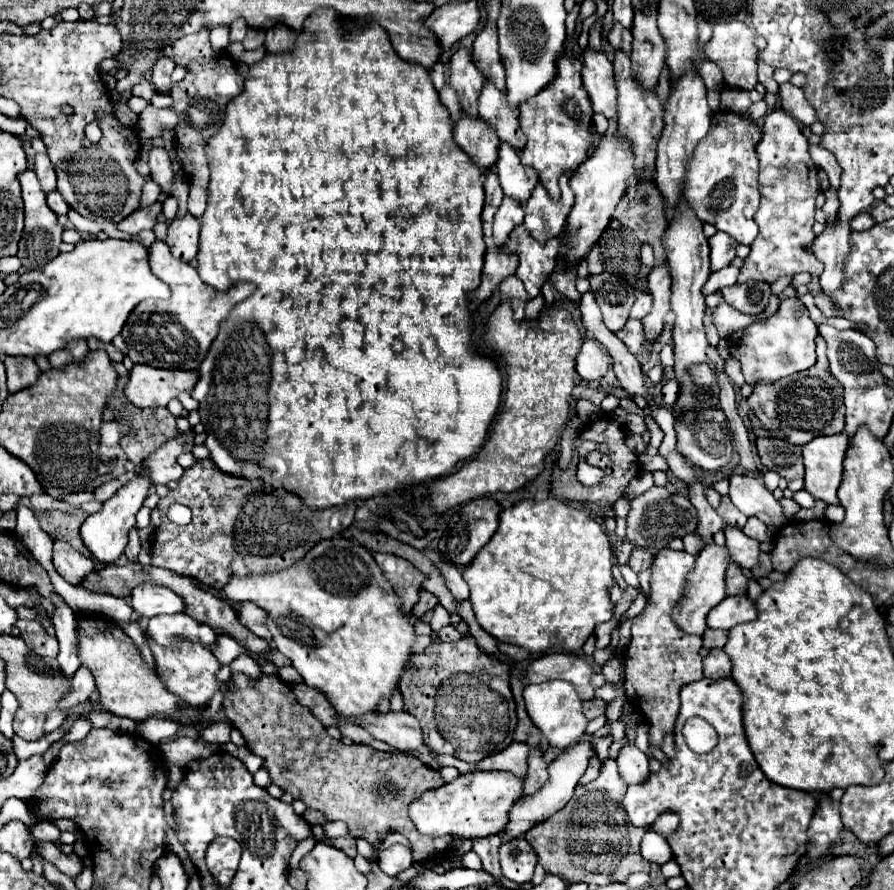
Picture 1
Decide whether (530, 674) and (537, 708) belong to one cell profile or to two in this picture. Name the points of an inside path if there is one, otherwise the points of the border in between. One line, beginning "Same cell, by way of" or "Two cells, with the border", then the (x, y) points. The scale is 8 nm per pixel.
Two cells, with the border (529, 684), (546, 683), (547, 681), (556, 680), (567, 681), (567, 683), (571, 683), (571, 685), (575, 687), (582, 701)

